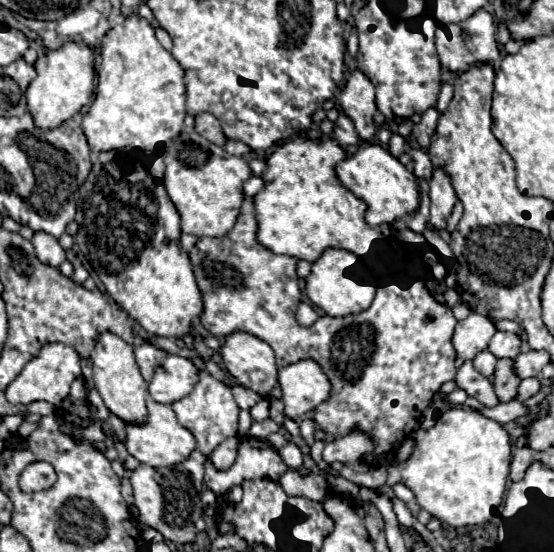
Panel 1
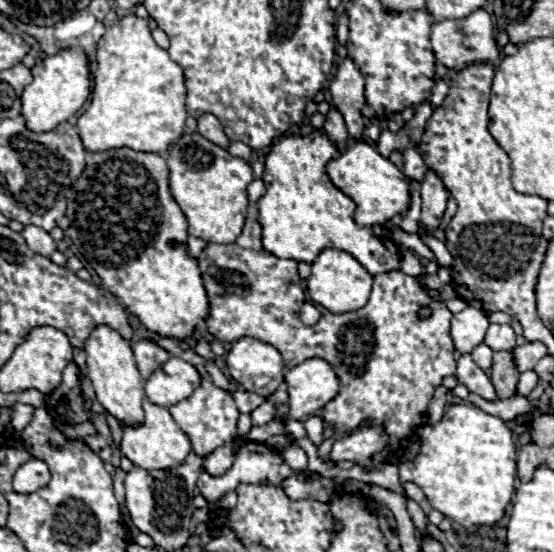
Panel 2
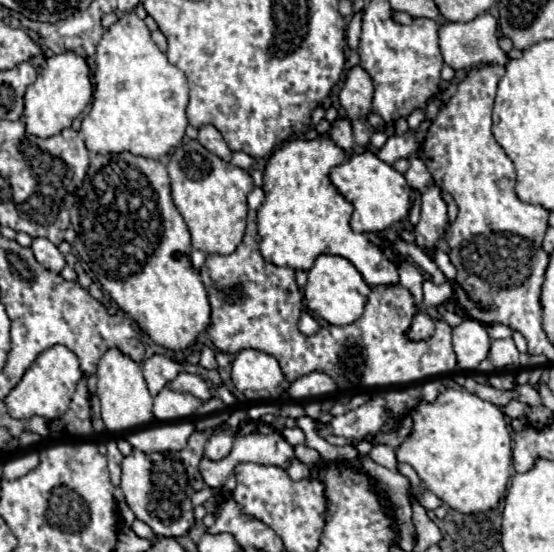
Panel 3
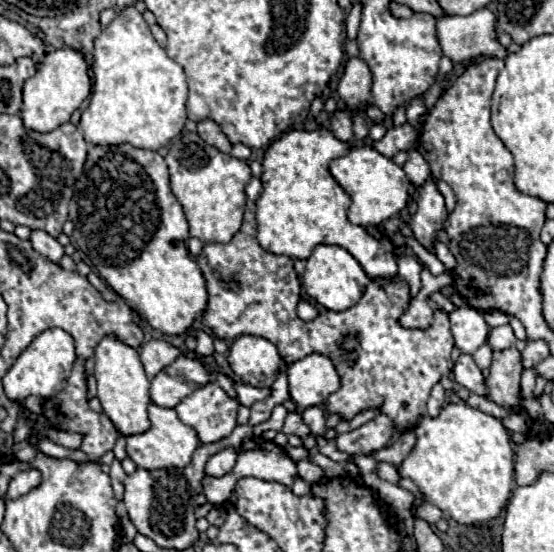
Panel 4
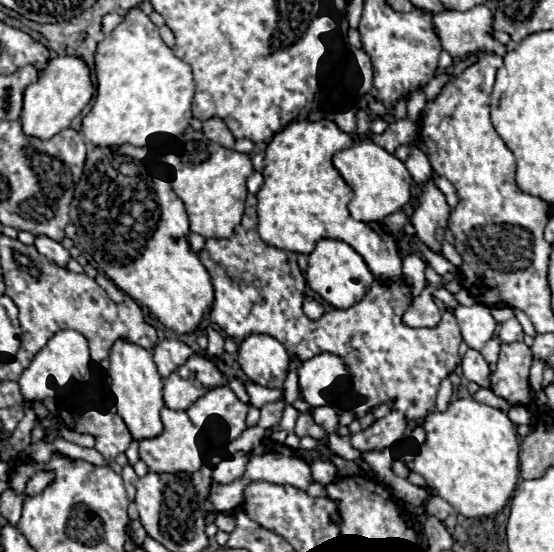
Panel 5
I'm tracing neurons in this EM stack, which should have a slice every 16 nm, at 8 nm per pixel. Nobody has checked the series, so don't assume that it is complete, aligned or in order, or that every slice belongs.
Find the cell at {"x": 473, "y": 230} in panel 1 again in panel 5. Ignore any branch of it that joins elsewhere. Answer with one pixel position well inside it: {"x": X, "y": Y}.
{"x": 499, "y": 231}

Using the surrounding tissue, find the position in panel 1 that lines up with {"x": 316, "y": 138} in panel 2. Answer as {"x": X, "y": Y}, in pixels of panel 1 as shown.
{"x": 325, "y": 142}

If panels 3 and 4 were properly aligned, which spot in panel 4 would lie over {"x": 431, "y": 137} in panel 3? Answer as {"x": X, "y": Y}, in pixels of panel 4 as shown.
{"x": 430, "y": 130}

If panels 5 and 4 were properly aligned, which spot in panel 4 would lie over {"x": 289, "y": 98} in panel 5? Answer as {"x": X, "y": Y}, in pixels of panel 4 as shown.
{"x": 284, "y": 105}

